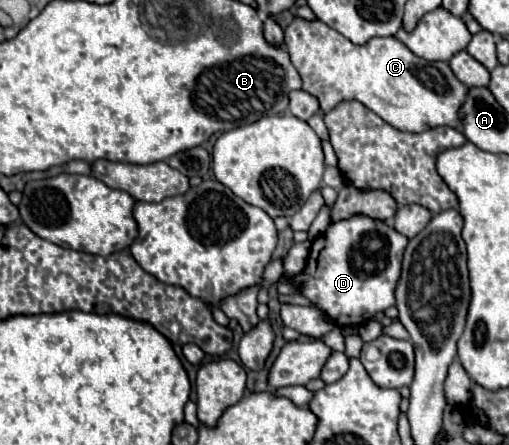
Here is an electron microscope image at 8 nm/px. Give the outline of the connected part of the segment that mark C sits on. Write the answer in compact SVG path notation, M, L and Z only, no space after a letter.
M294 16L284 30L284 44L292 64L302 76L302 90L320 100L322 112L330 112L342 100L356 98L390 126L404 132L424 132L436 126L460 126L458 108L464 102L466 86L454 76L448 62L418 58L396 36L376 36L358 46L320 20Z

